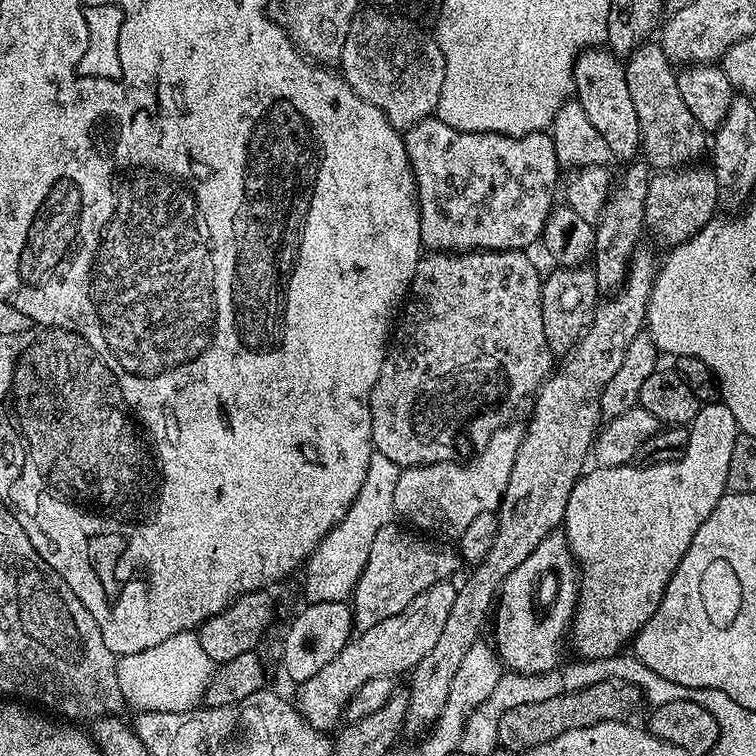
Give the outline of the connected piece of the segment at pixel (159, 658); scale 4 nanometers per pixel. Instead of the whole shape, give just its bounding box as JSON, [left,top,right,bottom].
[117,631,213,712]

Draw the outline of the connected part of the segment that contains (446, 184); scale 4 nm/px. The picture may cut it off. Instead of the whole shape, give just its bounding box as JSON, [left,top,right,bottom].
[403,115,562,252]

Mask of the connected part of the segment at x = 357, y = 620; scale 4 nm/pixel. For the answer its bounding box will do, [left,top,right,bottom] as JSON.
[350,522,462,629]

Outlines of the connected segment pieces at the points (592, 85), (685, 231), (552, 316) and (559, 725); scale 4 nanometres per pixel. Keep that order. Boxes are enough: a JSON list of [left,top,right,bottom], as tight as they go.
[[572,46,640,162],[644,166,721,250],[540,266,602,358],[498,678,642,753]]

